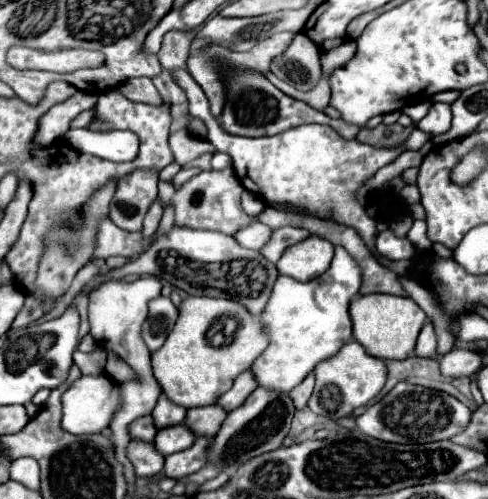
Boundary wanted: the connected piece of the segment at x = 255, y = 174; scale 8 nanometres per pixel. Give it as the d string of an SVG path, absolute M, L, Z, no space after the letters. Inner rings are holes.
M175 69L173 79L185 91L189 99L189 113L205 121L207 131L209 131L207 141L211 141L217 151L223 151L233 159L233 169L247 191L257 193L265 201L299 205L299 207L305 207L307 213L313 217L331 219L331 221L355 227L359 235L363 235L367 247L375 251L375 233L371 235L371 229L375 229L375 219L371 219L365 213L365 207L357 203L355 191L377 169L391 163L401 151L419 149L423 143L427 143L431 139L431 133L415 129L409 135L409 139L397 149L375 149L355 139L351 141L339 139L335 131L331 131L331 127L327 125L303 125L303 127L295 127L295 129L289 129L273 137L257 137L257 139L227 135L225 131L221 131L217 119L211 117L207 97L201 91L201 87L193 81L193 77L185 69ZM323 205L327 205L327 213L323 215L315 213L315 209ZM331 207L337 207L337 209L331 209ZM335 215L343 215L343 217L335 217Z

